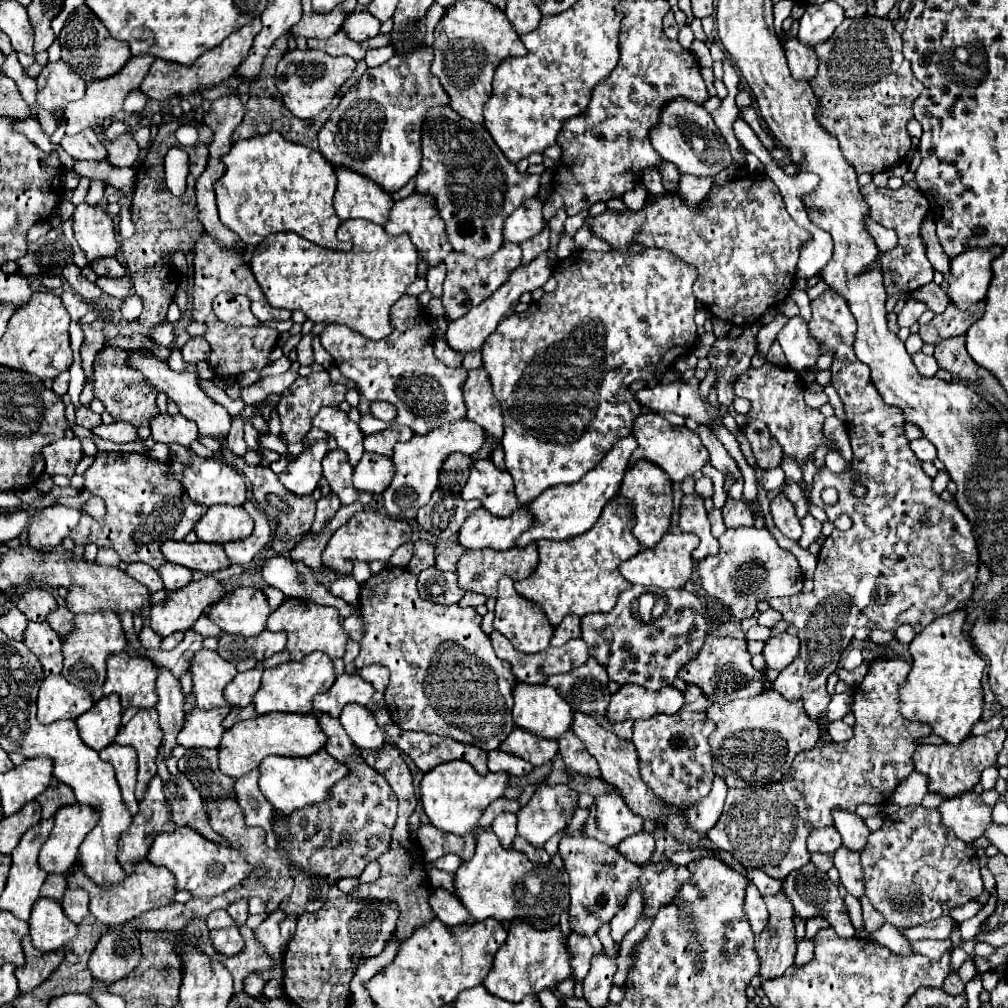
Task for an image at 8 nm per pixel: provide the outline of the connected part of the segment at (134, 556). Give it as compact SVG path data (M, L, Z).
M97 453L93 465L83 473L83 477L83 491L75 497L57 499L57 505L79 509L85 499L99 495L107 505L107 513L101 521L81 515L79 525L61 543L65 551L73 551L77 545L95 543L97 547L115 549L125 563L143 561L153 569L159 569L165 563L159 549L161 543L169 539L183 541L205 513L199 503L193 503L189 495L185 495L181 483L169 475L167 463L149 459L141 453Z

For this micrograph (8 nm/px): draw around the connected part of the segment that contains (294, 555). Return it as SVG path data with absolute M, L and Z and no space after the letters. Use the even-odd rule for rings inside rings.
M321 531L321 533L307 533L303 535L303 539L289 551L291 559L295 561L303 561L307 567L311 567L313 571L323 569L325 565L321 563L321 553L329 541L329 533Z

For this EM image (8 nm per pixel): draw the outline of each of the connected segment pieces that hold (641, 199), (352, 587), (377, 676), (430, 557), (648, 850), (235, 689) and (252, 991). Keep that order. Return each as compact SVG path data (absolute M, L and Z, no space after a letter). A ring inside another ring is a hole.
M640 184L634 189L626 192L622 197L622 200L632 211L640 211L643 208L643 205L645 205L647 195L647 190Z
M339 577L329 585L329 591L341 597L347 603L355 603L359 599L359 585L353 577Z
M373 663L373 665L363 667L359 673L361 673L361 677L363 677L365 681L371 681L371 683L373 683L375 691L383 693L383 691L387 689L387 683L389 683L389 671L387 671L383 665Z
M417 539L415 541L415 553L413 553L413 559L409 563L409 571L419 575L423 569L435 565L435 551L437 547L425 539Z
M641 831L641 833L631 835L629 839L621 841L617 849L631 863L643 865L643 863L647 863L651 859L651 855L655 851L655 837L649 831Z
M251 669L245 673L237 673L235 679L225 687L225 699L231 705L239 705L245 707L249 703L253 703L253 695L259 691L261 687L261 669Z
M257 973L247 975L247 979L243 981L243 989L249 997L261 997L263 995L263 987L265 987L265 979Z

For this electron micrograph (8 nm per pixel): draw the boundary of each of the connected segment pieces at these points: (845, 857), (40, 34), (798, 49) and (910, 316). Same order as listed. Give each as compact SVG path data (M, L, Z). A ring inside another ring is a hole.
M839 847L835 851L835 867L841 875L841 885L847 889L847 893L851 893L853 897L861 897L865 891L865 883L863 883L863 871L859 865L859 853L857 851L849 851L847 847Z
M29 17L33 31L35 31L35 53L49 49L49 45L53 43L53 29L51 29L51 21L53 17Z
M785 37L783 49L787 55L789 69L795 79L813 79L817 73L817 55L813 47L805 47L797 37Z
M909 299L907 305L903 307L903 311L897 315L897 323L899 327L911 327L913 323L917 323L917 319L927 311L927 307L917 301L917 299Z

